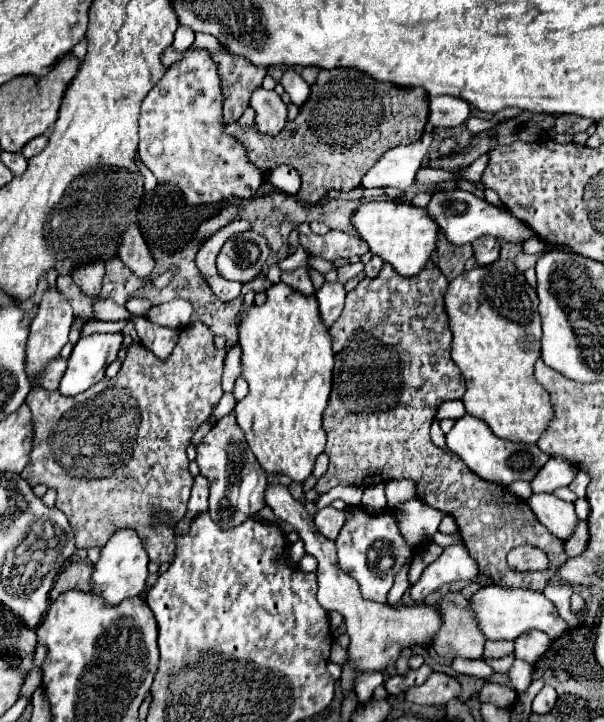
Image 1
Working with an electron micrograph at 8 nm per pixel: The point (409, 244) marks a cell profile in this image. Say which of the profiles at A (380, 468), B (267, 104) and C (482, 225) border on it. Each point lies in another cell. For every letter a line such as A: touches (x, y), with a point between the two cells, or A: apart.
A: touches (404, 275)
B: apart
C: touches (433, 218)

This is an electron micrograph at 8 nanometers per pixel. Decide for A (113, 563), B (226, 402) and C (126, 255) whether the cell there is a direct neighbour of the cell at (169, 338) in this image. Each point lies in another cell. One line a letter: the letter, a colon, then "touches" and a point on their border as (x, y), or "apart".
A: apart
B: apart
C: apart

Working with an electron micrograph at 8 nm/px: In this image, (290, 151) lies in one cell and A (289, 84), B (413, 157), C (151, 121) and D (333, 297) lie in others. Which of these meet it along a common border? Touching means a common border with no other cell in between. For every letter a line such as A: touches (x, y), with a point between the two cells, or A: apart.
A: touches (308, 99)
B: touches (387, 152)
C: touches (245, 147)
D: apart

